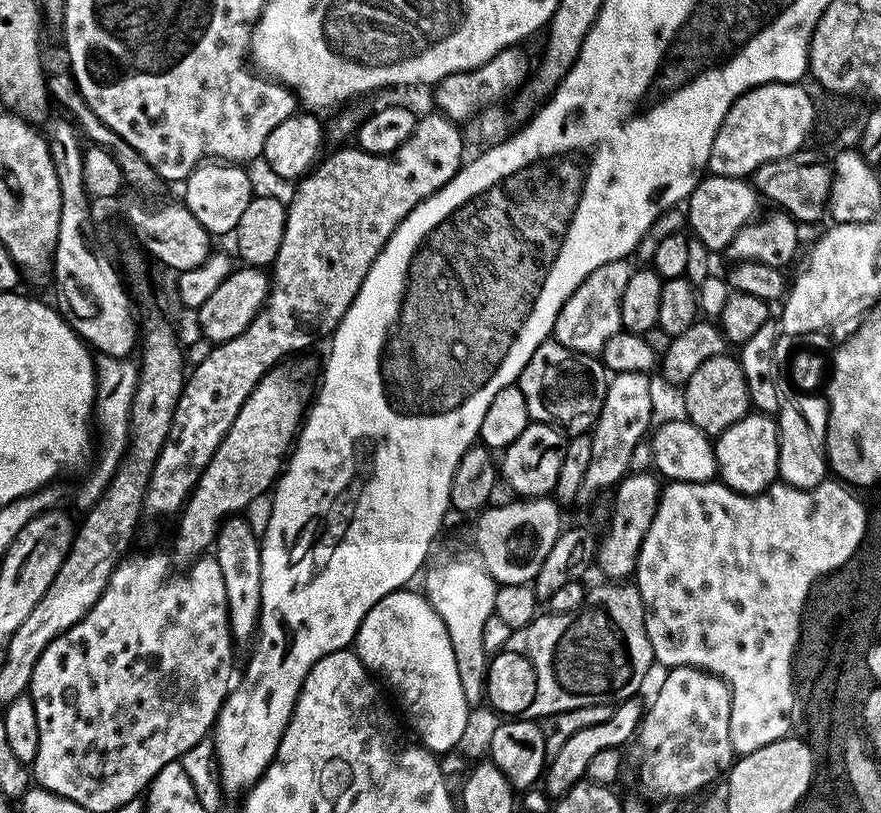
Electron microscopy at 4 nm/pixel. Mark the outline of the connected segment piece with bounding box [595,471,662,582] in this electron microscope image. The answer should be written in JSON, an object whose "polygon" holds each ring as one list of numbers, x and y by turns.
{"polygon":[[651,471,631,473,616,485,614,489,616,501,612,504,608,533,599,541,595,558,595,563,600,564,601,570,608,575,605,577,620,582,635,573,636,559,646,538,646,530,650,530,650,522,658,510,661,487,661,481]]}

